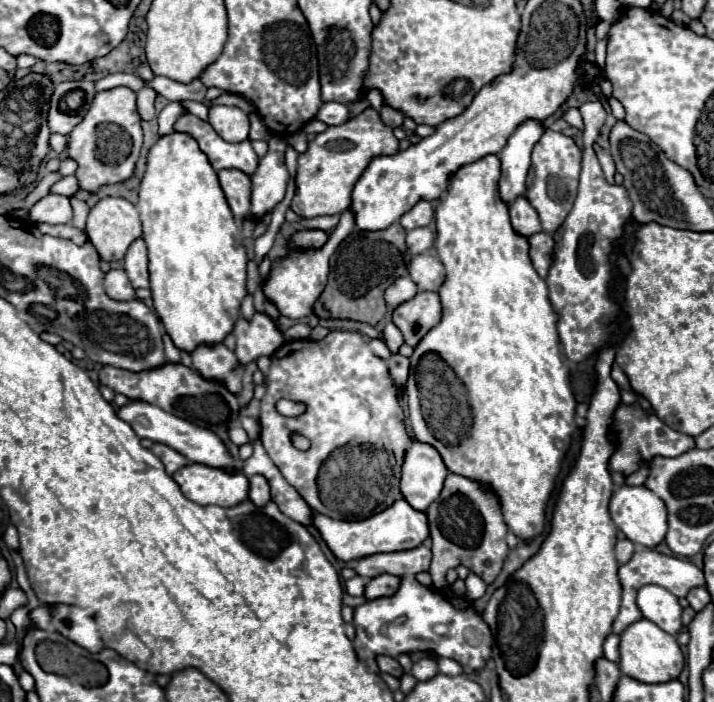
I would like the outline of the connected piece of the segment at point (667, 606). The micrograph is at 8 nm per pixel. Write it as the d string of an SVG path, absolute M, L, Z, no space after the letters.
M642 586L638 590L636 602L642 616L654 622L656 626L660 626L664 632L676 636L682 630L682 622L680 622L682 606L678 604L678 598L674 598L674 594L670 594L666 588Z

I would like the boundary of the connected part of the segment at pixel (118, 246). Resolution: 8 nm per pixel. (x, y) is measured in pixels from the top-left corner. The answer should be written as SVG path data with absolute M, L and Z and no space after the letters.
M102 198L88 214L88 222L86 222L86 234L90 238L90 242L96 246L98 254L102 260L112 262L112 260L122 260L126 250L130 248L130 244L142 236L142 224L138 218L138 212L134 208L134 204L130 204L124 198Z

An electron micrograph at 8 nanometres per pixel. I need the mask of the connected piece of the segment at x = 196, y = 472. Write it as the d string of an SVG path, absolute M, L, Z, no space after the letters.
M192 462L178 470L174 480L180 484L186 498L202 506L236 506L238 502L246 500L250 492L250 480L240 468L228 472L224 468Z

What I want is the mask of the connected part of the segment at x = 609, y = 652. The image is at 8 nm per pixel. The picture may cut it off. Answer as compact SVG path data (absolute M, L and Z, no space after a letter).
M610 634L604 642L604 656L612 662L618 662L618 642L620 642L618 634Z

